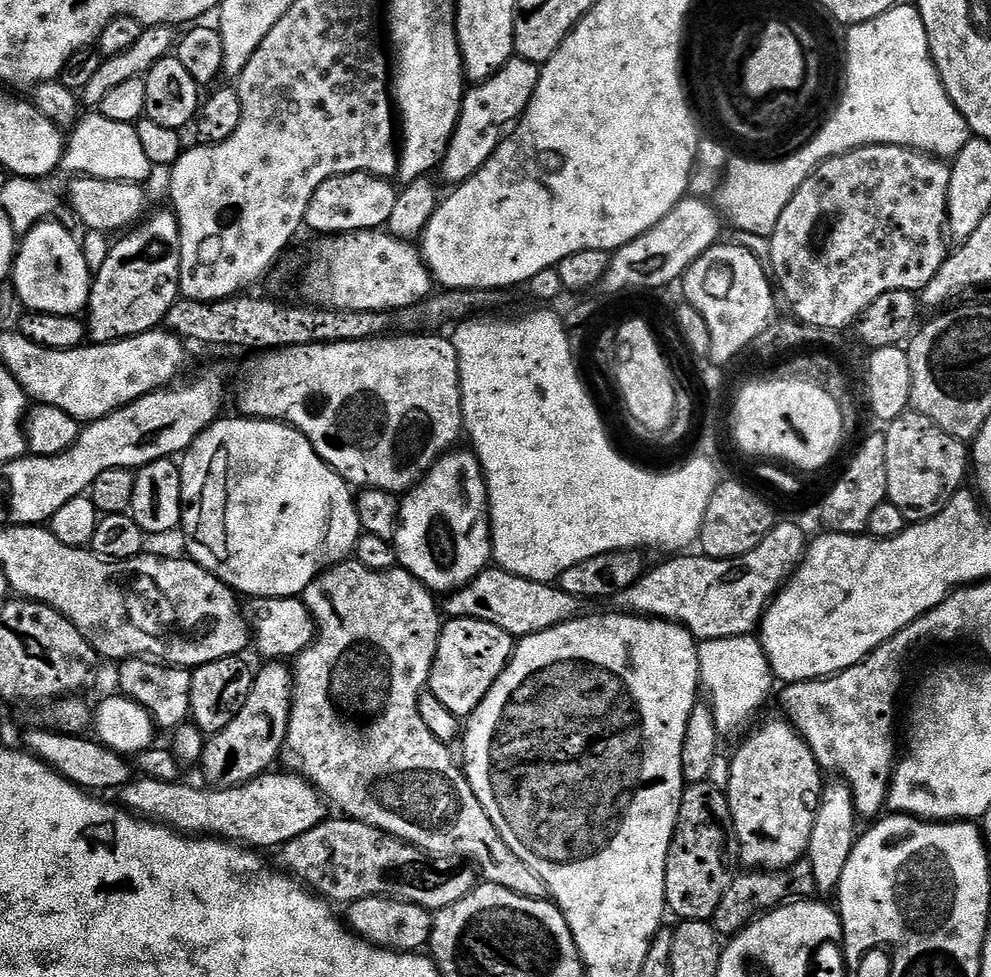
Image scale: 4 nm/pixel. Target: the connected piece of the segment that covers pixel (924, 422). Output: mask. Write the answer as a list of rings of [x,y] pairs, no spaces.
[[[915,410],[887,421],[883,434],[886,442],[887,503],[903,508],[908,514],[924,514],[943,505],[952,493],[961,491],[963,484],[960,483],[970,472],[970,448],[965,441],[946,434],[946,430]]]

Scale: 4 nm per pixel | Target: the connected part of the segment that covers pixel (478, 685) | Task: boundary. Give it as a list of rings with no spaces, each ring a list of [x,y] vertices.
[[[451,617],[441,625],[427,689],[450,710],[452,716],[467,718],[504,672],[515,652],[515,645],[516,638],[492,622]]]

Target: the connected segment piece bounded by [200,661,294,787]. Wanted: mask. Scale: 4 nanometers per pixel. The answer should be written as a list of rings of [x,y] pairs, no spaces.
[[[267,661],[262,666],[255,671],[249,694],[237,716],[204,743],[200,770],[205,778],[203,781],[209,785],[232,787],[245,784],[269,771],[283,751],[292,708],[294,674],[283,661]]]

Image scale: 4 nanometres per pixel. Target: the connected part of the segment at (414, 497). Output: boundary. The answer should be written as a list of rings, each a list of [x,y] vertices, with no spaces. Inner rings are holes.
[[[449,450],[437,460],[435,466],[429,472],[425,472],[424,477],[420,479],[420,483],[415,485],[400,500],[400,521],[396,524],[396,535],[394,537],[394,547],[396,550],[396,559],[399,567],[405,568],[410,574],[414,574],[414,578],[418,578],[427,586],[429,592],[433,594],[447,594],[456,591],[457,588],[468,584],[478,573],[484,571],[493,563],[492,558],[492,521],[488,519],[488,487],[484,484],[484,472],[480,469],[480,463],[475,452],[465,450],[465,452],[456,452],[457,450]]]

